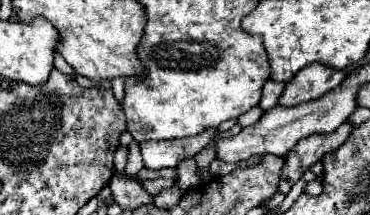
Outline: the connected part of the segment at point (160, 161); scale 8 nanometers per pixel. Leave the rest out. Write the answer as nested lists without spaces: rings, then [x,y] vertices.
[[[207,129],[205,133],[199,133],[195,137],[169,139],[169,141],[143,141],[141,143],[143,163],[151,171],[159,171],[165,167],[175,169],[179,161],[195,157],[215,135],[217,135],[215,129]]]

